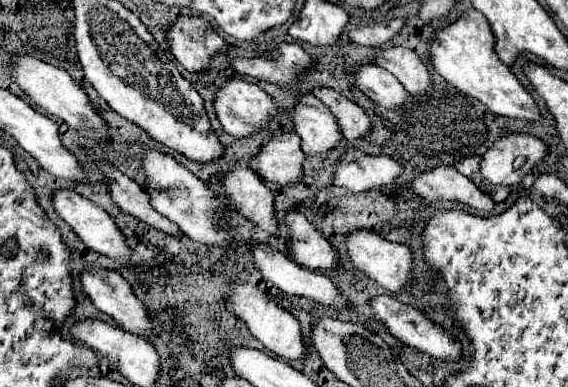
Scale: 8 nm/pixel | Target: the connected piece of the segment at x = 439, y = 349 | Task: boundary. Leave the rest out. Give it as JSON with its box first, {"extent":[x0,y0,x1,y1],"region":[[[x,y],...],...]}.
{"extent":[369,295,461,361],"region":[[[379,295],[379,297],[373,297],[369,301],[369,307],[373,309],[375,317],[389,329],[389,333],[399,339],[401,343],[405,343],[407,347],[413,347],[417,351],[423,351],[423,353],[429,353],[437,359],[451,359],[451,361],[457,361],[459,355],[461,355],[461,343],[455,341],[447,331],[443,331],[441,327],[437,327],[429,317],[425,317],[423,311],[411,307],[411,305],[405,305],[401,301],[397,301],[395,297],[391,295]]]}

